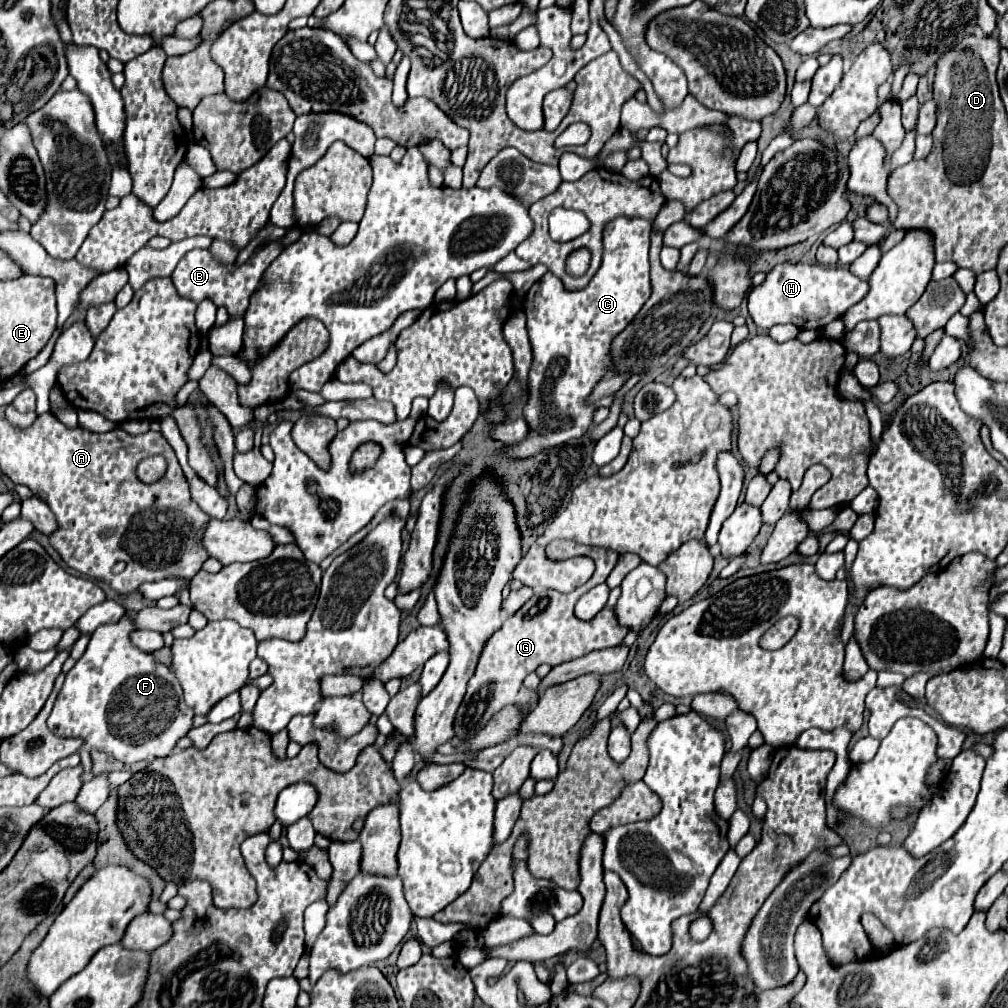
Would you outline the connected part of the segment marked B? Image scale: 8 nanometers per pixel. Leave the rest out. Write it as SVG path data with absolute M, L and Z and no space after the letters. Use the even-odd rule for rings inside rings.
M271 242L257 256L247 260L243 266L235 266L235 264L225 266L225 264L213 260L209 250L191 250L177 264L171 278L173 278L177 292L183 298L187 298L191 302L201 302L205 298L211 298L217 306L227 306L229 316L243 316L247 310L247 304L249 304L249 296L255 292L265 268L279 256L279 252L281 252L281 246Z

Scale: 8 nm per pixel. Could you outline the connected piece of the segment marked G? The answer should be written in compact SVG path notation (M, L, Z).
M552 541L546 548L546 556L552 560L566 560L569 551L575 551L577 556L589 556L595 562L595 572L587 580L587 584L579 586L577 590L569 594L561 594L557 590L543 590L537 592L527 604L523 604L513 616L509 616L503 626L485 642L483 652L477 662L477 670L473 678L467 684L465 698L457 710L453 730L459 740L471 740L481 728L487 726L487 722L505 706L517 706L525 712L533 710L539 702L539 696L535 691L523 690L523 680L527 674L535 672L537 666L549 664L557 666L563 662L569 662L573 658L585 656L593 650L609 648L621 644L621 640L627 636L629 628L621 626L613 608L603 608L599 614L595 614L591 620L581 620L575 616L575 604L577 600L589 592L599 582L605 582L611 568L617 562L617 554L607 548L593 548L593 546L581 546L573 541Z

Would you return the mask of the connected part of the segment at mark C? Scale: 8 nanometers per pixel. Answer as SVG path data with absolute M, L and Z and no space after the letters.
M617 218L617 222L607 224L603 234L603 264L587 288L567 292L559 278L547 272L525 294L523 306L533 346L533 368L529 374L531 392L525 404L525 418L531 426L531 434L517 446L511 446L511 456L525 458L547 446L559 446L571 438L581 438L591 426L593 410L611 404L611 396L595 402L595 406L587 406L585 400L595 382L599 382L611 366L611 338L635 318L643 302L651 296L649 236L649 220Z

